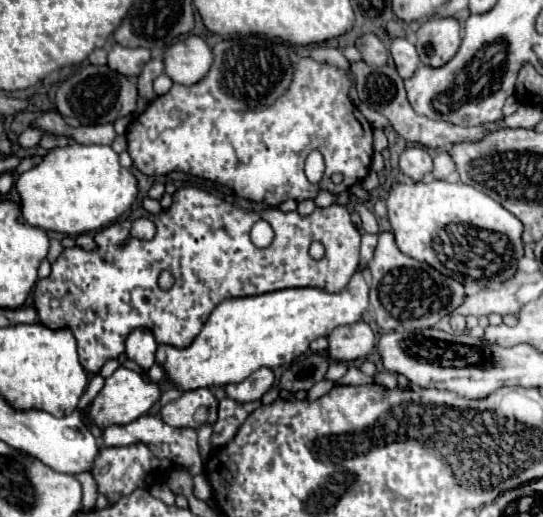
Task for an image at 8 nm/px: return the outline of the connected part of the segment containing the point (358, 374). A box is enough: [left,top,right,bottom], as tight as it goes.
[336,367,374,385]

